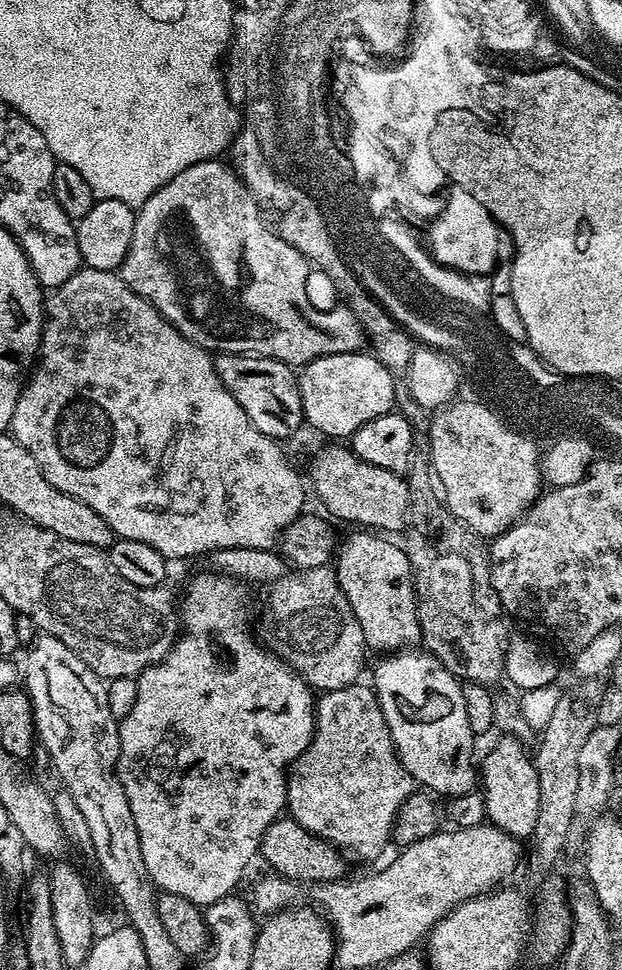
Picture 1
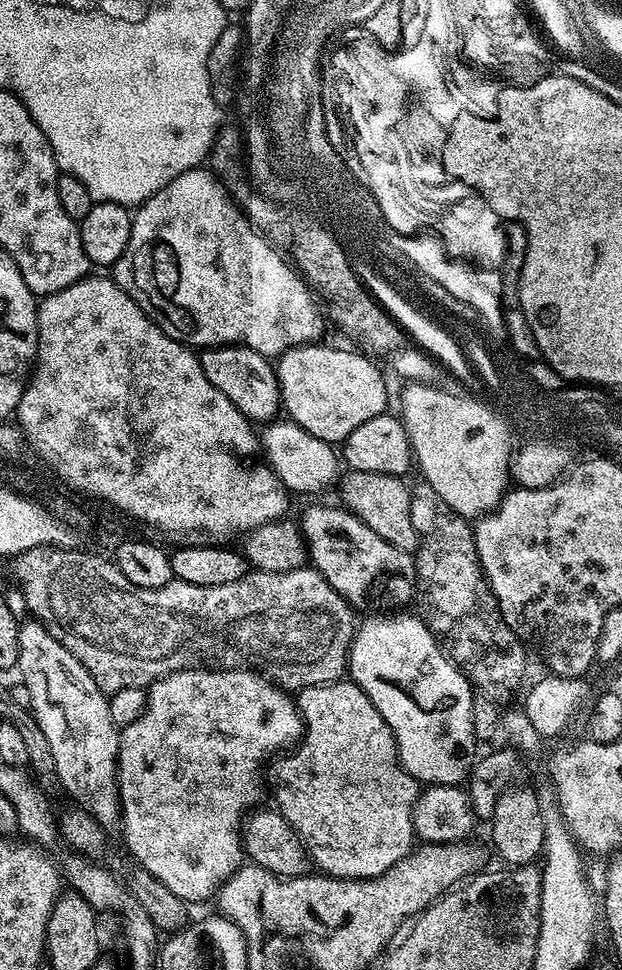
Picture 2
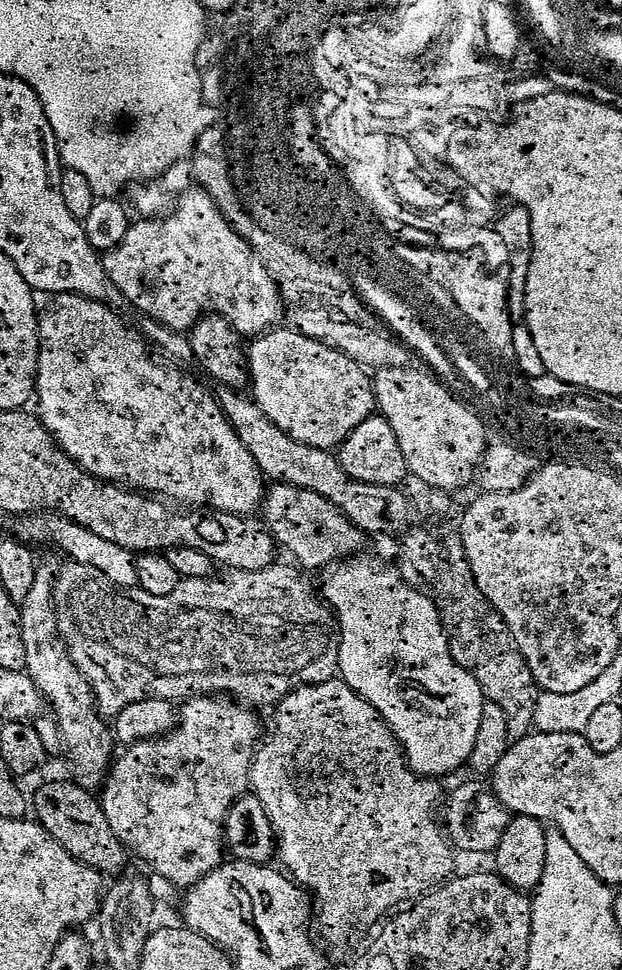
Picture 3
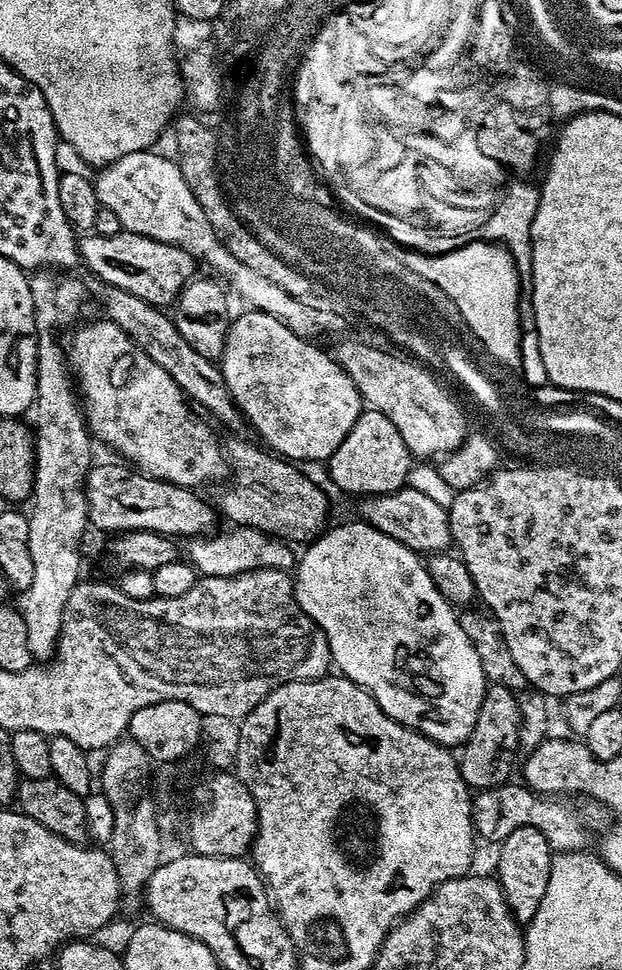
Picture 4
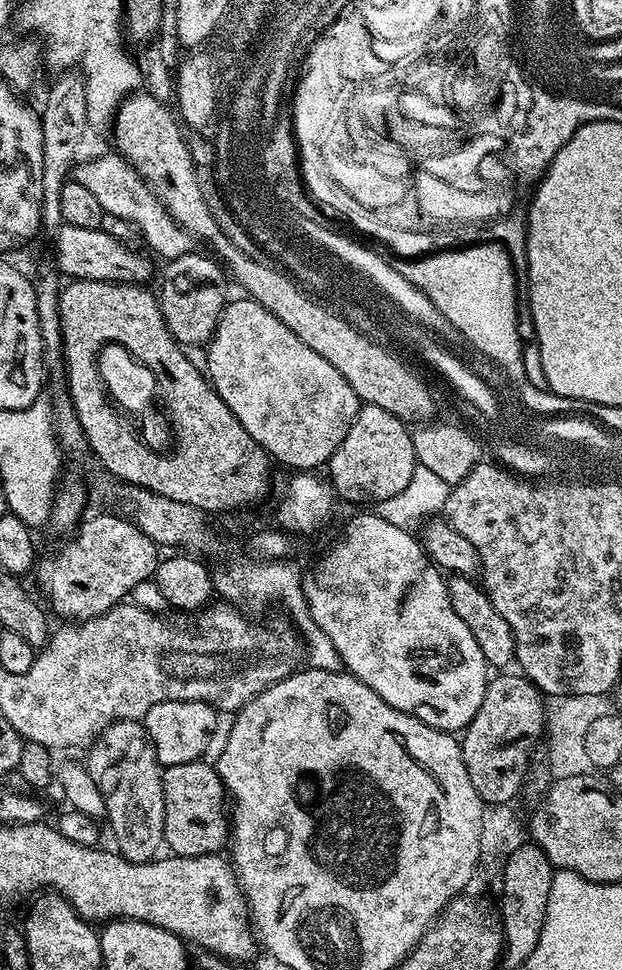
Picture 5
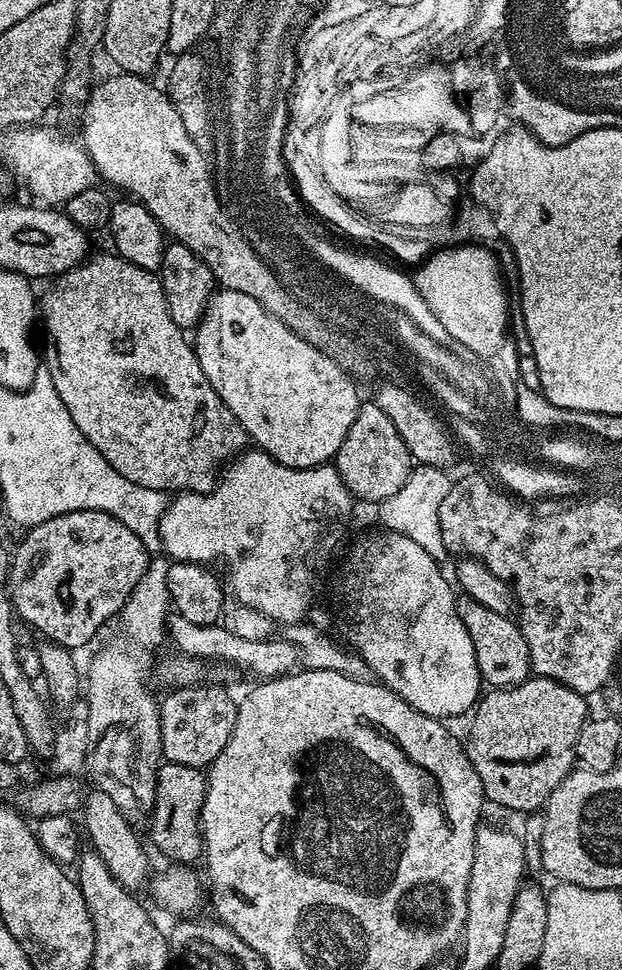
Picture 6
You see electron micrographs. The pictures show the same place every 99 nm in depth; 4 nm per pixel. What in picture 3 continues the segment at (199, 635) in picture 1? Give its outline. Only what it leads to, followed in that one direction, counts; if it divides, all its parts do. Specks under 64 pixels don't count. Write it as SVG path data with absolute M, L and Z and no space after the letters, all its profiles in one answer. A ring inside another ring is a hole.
M189 695L187 699L183 701L185 704L182 706L179 705L175 725L170 731L165 732L163 736L158 736L151 740L135 740L133 744L127 745L127 747L123 749L124 753L122 753L121 756L119 753L119 755L113 759L104 777L102 791L98 796L100 806L105 812L107 822L110 824L110 829L114 830L114 834L121 840L122 844L131 849L132 852L133 850L136 851L162 879L169 880L172 884L191 886L195 884L197 880L202 879L210 870L214 870L222 862L223 856L220 855L225 855L226 852L226 845L224 842L224 819L230 810L230 806L238 797L245 795L246 789L249 787L248 769L252 766L252 753L262 740L262 732L260 736L260 720L252 713L255 711L253 711L251 707L237 702L227 695L215 695L216 696Z

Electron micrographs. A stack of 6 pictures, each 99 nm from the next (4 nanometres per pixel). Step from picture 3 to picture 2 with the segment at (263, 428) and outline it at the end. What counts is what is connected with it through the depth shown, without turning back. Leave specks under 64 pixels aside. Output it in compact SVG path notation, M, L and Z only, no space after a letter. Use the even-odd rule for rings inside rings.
M287 418L265 423L258 432L263 459L289 493L320 492L337 483L342 475L342 460L329 441L310 434Z

